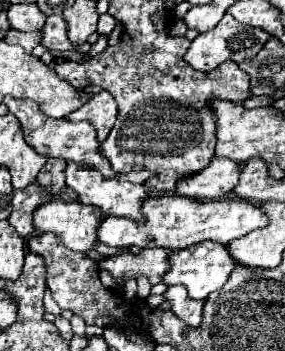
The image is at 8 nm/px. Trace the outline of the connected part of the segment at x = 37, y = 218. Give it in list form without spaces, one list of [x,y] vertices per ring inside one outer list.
[[[48,201],[34,209],[34,227],[38,233],[56,233],[64,247],[82,253],[90,251],[96,241],[98,219],[104,219],[98,207],[78,201]]]

